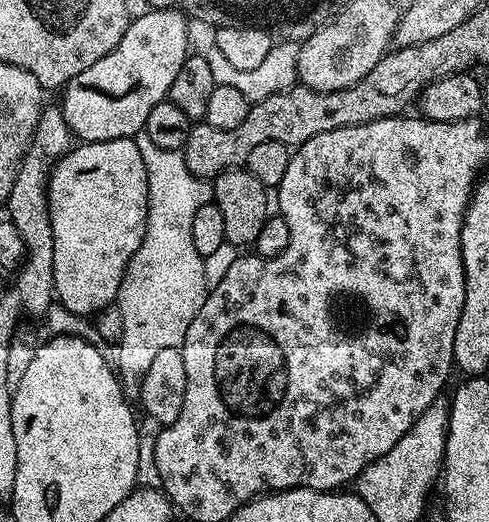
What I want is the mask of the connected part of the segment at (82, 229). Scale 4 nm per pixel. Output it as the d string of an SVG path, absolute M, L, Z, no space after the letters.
M133 138L75 145L54 163L46 184L46 199L52 220L57 301L73 314L97 315L117 299L124 272L144 240L148 212L148 172L144 172L144 156L140 156L140 148L136 148Z

